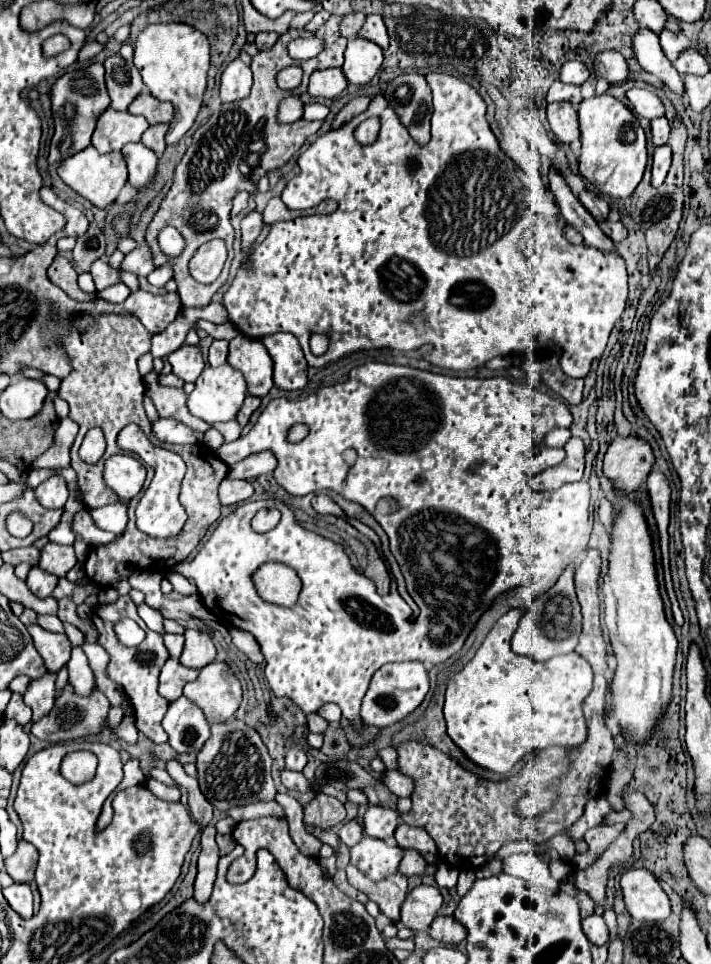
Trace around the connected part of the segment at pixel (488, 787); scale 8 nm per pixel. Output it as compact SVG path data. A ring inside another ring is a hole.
M587 550L587 558L579 564L575 572L575 586L577 586L577 598L581 602L583 610L583 630L579 636L579 644L575 652L583 656L593 672L595 682L593 690L587 696L583 704L589 736L587 742L581 744L577 750L563 750L563 748L547 748L553 750L553 756L561 756L565 760L571 756L573 768L563 768L561 778L561 790L555 806L537 818L521 818L517 816L515 802L519 796L523 796L523 788L515 784L513 780L503 782L489 782L481 780L475 774L463 770L455 760L451 760L447 754L439 752L437 748L423 746L421 742L405 742L397 748L399 754L399 772L407 776L415 776L415 790L413 790L413 808L401 816L401 820L407 826L419 826L427 830L427 834L435 840L439 854L445 858L447 864L457 866L461 862L463 866L477 866L493 860L499 852L499 848L509 840L531 840L535 844L543 844L545 840L553 838L557 832L567 830L573 826L573 822L579 820L579 816L585 810L585 804L589 798L599 798L605 788L605 776L611 766L611 758L615 752L613 734L605 726L603 714L603 698L607 692L607 648L605 640L601 636L601 610L599 610L599 572L601 572L601 552L599 550Z

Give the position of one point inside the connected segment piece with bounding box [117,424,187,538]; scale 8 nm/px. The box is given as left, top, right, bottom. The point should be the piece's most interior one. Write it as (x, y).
(159, 514)

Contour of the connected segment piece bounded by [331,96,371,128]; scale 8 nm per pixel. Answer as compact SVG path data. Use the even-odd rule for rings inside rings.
M359 96L359 98L353 98L339 114L337 114L337 118L333 120L333 128L341 128L347 120L351 120L353 116L357 116L357 114L361 114L361 112L365 112L367 110L367 106L369 106L369 102L371 102L371 98L369 96Z

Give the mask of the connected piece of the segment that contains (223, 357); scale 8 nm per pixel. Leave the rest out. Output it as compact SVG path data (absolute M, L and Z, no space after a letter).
M213 340L211 348L209 348L209 364L211 366L221 366L227 364L227 340Z

